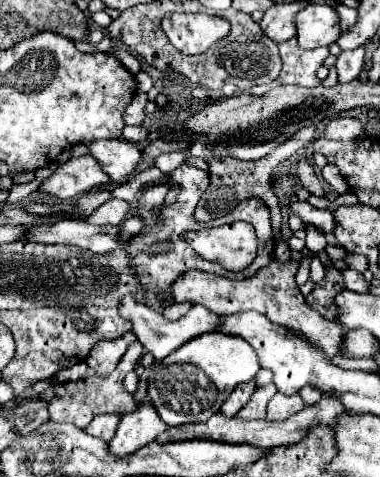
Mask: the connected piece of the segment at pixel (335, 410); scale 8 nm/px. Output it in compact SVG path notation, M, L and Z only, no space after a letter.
M324 397L320 399L318 405L302 409L300 413L284 419L284 421L244 421L240 417L220 417L220 413L212 415L206 423L192 423L192 425L180 425L176 429L168 427L164 433L160 433L160 437L156 437L156 441L160 443L168 443L168 441L182 441L182 439L210 439L210 441L228 441L232 445L242 445L244 441L248 441L248 445L260 445L260 449L270 449L276 445L288 445L288 443L296 443L300 441L308 427L314 425L316 421L324 423L324 425L332 425L334 417L340 415L344 409L340 405L340 401L332 399L332 397Z

